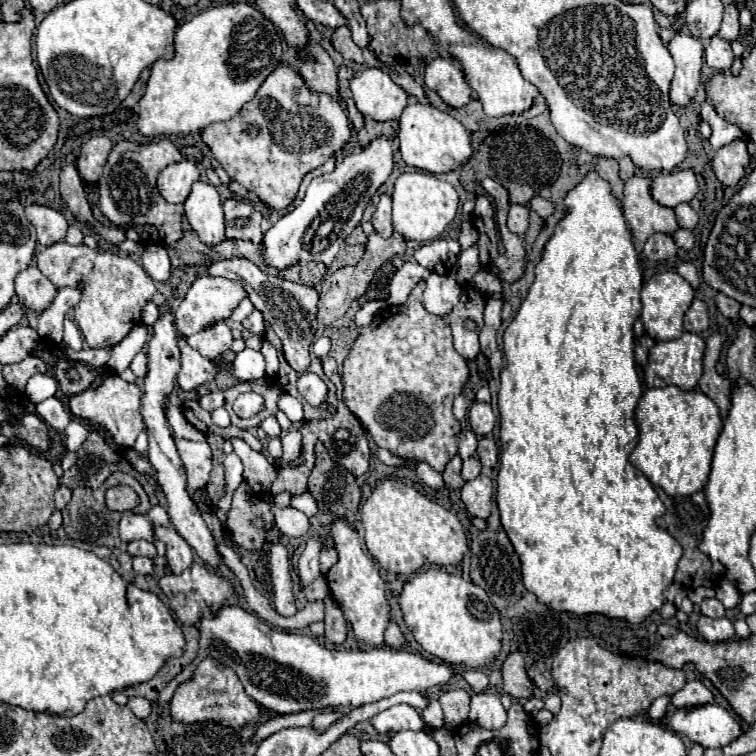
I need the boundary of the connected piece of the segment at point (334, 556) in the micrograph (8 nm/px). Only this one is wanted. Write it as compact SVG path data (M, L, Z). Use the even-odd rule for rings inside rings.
M328 546L328 548L320 554L320 572L326 574L336 562L338 562L338 552L336 552L334 546Z

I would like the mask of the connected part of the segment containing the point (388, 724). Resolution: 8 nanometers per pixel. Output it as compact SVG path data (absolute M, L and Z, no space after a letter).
M398 704L384 710L382 714L372 718L372 724L382 734L392 734L400 730L432 730L432 726L424 722L424 718L416 712L416 708L408 704Z

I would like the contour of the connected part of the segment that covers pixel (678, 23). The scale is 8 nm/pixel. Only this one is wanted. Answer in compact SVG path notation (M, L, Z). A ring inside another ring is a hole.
M676 16L676 20L670 24L670 28L674 30L674 36L668 42L668 52L672 54L674 64L676 64L676 74L670 84L670 100L674 104L684 106L694 98L696 88L700 86L704 46L692 34L682 32L682 28L684 28L682 16Z

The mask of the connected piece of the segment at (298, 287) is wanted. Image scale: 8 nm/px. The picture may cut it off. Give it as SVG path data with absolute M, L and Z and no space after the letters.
M232 258L232 260L220 260L214 262L208 268L210 276L224 276L230 278L232 282L242 284L242 288L248 294L248 300L254 304L256 310L262 312L264 316L264 324L270 326L278 338L284 344L284 356L288 360L288 364L298 372L304 374L310 366L310 354L308 348L314 340L316 334L316 314L318 314L318 292L312 286L304 286L304 284L296 284L290 280L284 280L278 276L264 274L258 266L254 266L250 260L246 258Z

